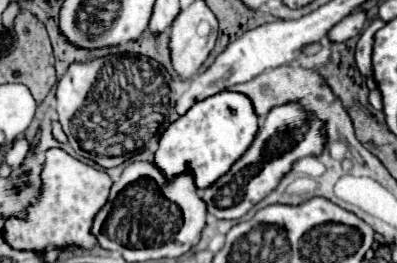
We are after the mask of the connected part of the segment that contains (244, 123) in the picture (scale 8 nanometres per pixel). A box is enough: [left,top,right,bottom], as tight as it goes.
[154,91,258,189]

